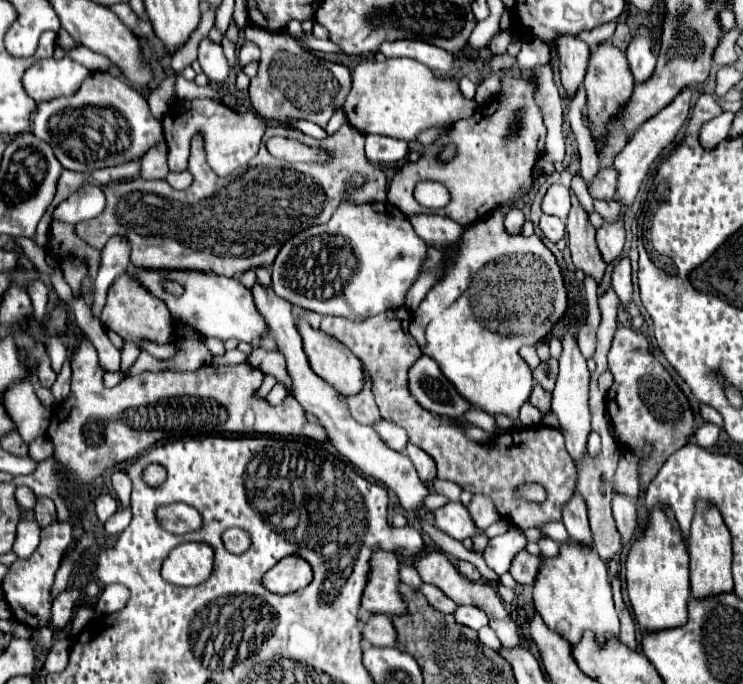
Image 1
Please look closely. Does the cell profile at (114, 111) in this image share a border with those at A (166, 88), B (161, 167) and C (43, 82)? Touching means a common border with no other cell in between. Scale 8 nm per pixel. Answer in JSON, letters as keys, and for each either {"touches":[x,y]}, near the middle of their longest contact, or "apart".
{"A":{"touches":[150,110]},"B":{"touches":[149,148]},"C":{"touches":[66,94]}}

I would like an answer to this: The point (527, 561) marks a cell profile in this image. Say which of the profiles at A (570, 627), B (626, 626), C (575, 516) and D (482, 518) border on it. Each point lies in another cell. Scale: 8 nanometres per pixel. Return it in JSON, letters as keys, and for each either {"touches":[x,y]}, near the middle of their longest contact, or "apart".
{"A":{"touches":[539,571]},"B":"apart","C":"apart","D":"apart"}

